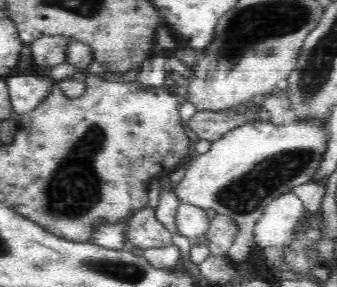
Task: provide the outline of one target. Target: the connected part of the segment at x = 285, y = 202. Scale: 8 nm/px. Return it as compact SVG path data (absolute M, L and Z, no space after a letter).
M292 191L274 198L263 211L253 229L258 247L284 247L285 241L301 226L306 208Z

